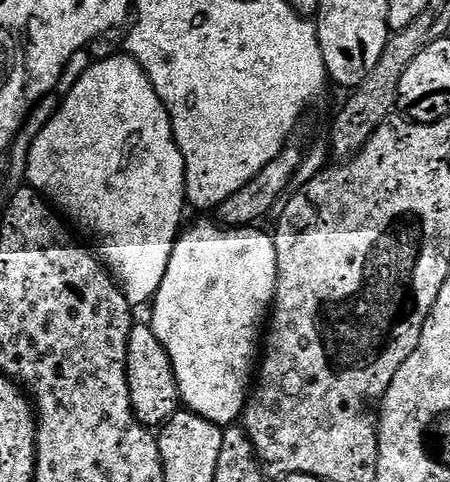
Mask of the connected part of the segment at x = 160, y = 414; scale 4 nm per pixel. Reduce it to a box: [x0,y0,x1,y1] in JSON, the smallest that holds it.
[126,322,182,429]

